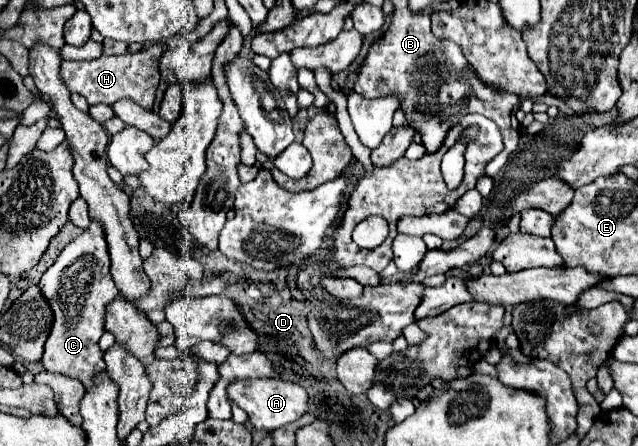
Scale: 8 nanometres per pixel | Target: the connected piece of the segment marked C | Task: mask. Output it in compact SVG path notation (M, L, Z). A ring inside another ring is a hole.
M91 220L87 232L61 250L55 264L43 272L39 286L55 314L41 362L47 372L77 378L85 388L89 388L91 376L105 368L103 352L99 350L99 338L105 332L105 306L119 296L119 290L109 274L109 250L105 234L97 220Z

